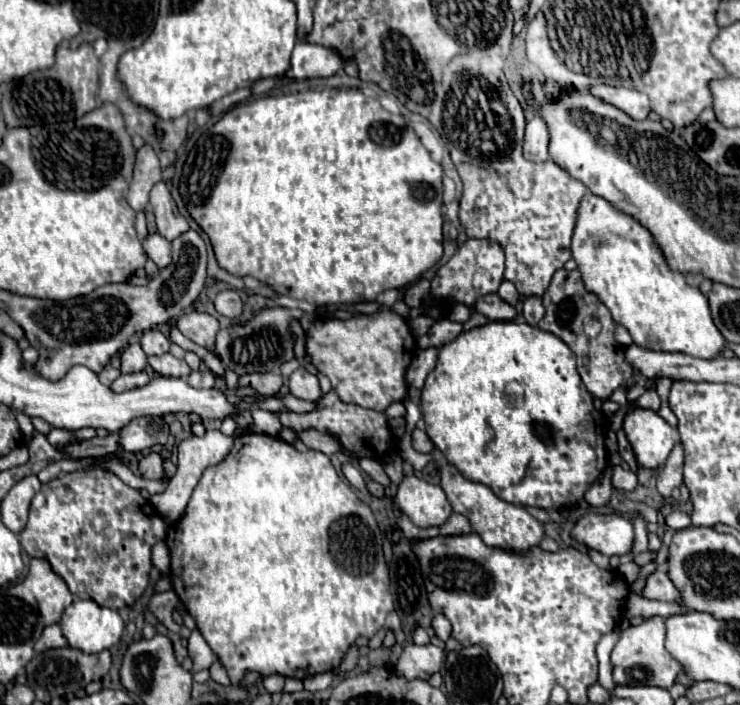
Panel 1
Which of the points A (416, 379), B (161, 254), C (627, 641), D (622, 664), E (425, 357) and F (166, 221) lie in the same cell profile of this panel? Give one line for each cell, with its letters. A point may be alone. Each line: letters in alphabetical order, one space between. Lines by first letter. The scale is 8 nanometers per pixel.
A E
B
C D
F

